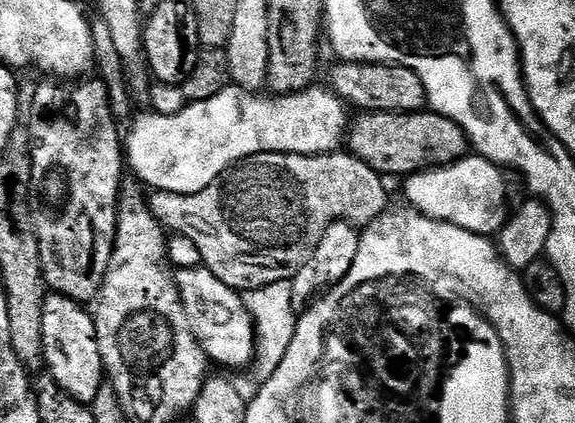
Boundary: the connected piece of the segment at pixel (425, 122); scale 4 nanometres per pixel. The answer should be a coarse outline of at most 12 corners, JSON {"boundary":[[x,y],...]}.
{"boundary":[[430,109],[360,113],[350,153],[384,176],[468,157],[469,139]]}

